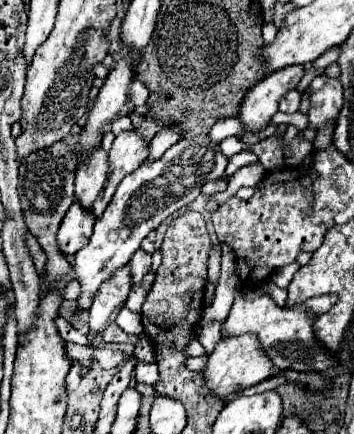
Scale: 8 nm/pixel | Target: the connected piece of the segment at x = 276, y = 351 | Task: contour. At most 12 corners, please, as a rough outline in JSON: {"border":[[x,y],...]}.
{"border":[[256,288],[236,296],[222,338],[256,334],[278,370],[324,372],[312,316]]}

